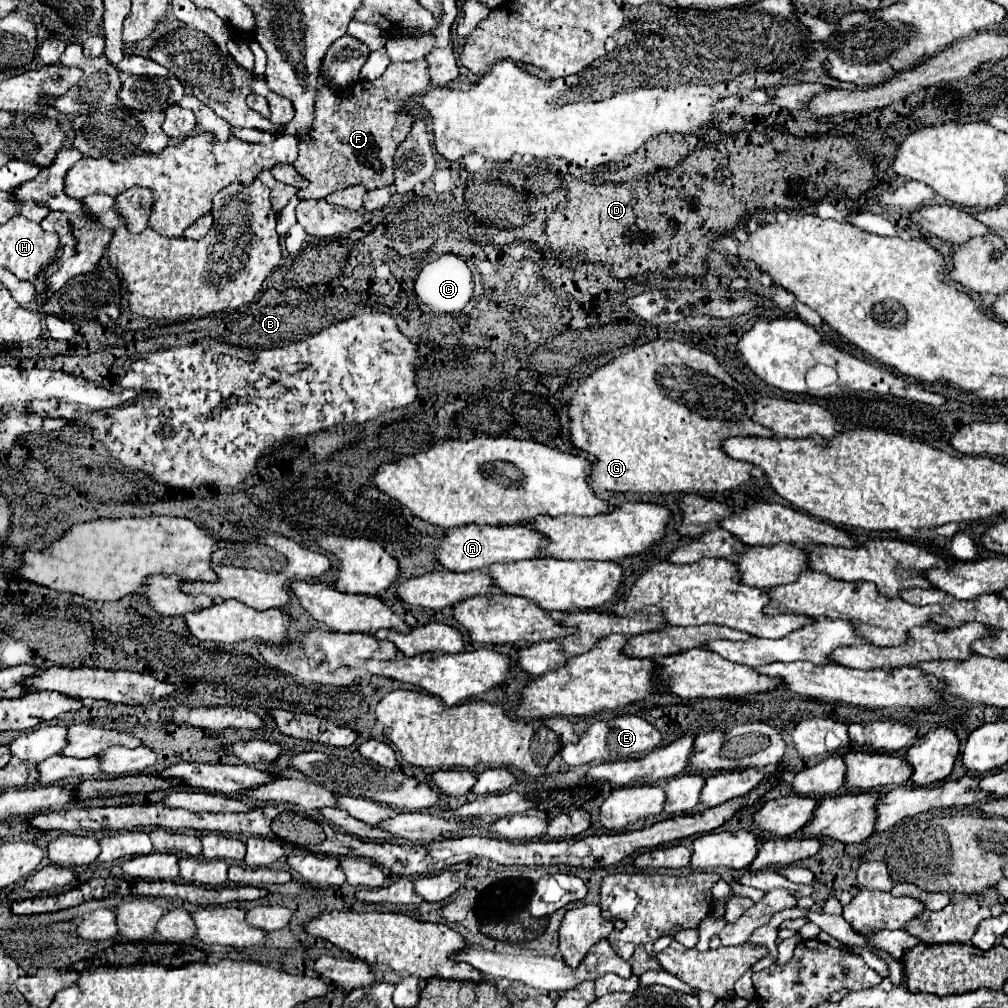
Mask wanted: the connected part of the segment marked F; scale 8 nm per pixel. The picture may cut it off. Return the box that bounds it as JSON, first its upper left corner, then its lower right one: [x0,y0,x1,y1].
[294,59,430,199]

